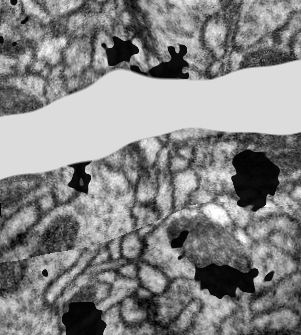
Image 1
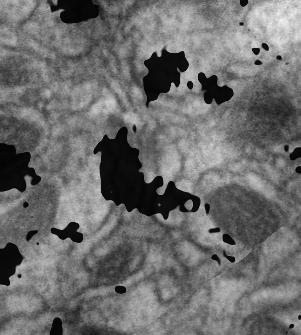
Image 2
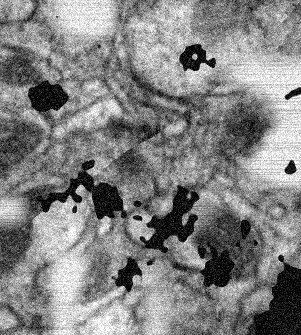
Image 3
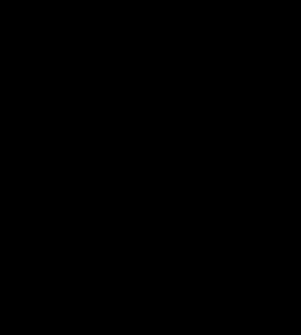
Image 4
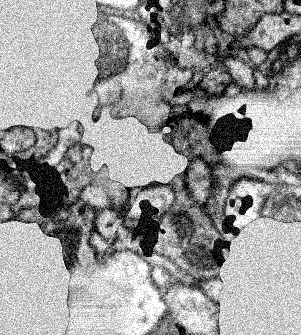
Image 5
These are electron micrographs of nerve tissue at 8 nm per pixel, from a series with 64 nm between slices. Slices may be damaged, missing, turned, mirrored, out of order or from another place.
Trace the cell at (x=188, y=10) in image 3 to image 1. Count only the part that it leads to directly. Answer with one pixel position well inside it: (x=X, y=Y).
(x=168, y=29)

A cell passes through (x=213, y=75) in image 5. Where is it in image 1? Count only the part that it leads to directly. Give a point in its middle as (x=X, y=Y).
(x=77, y=55)

